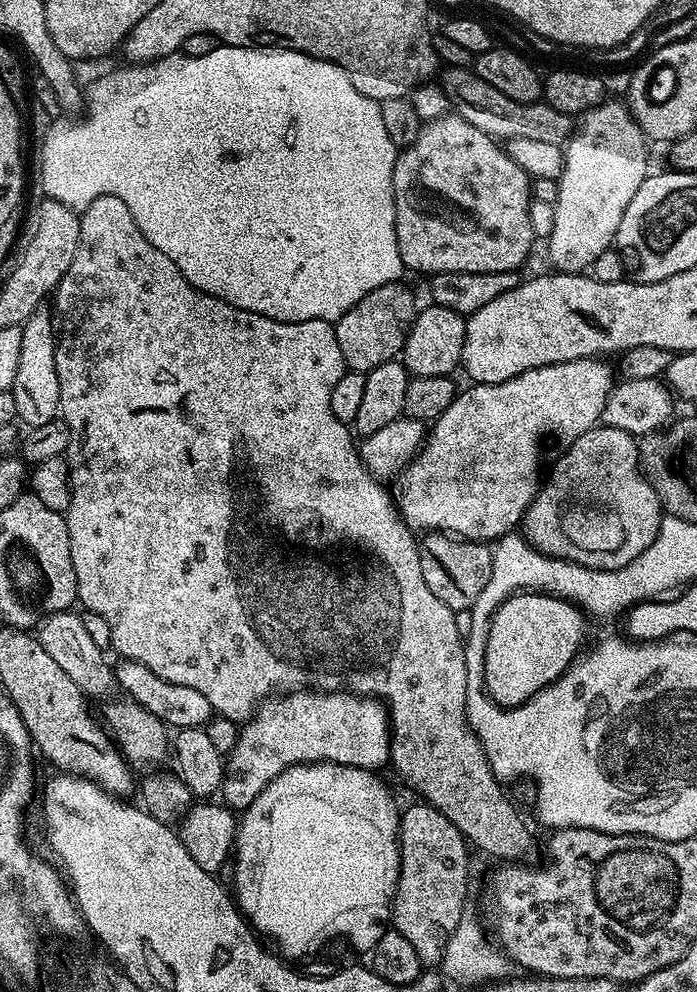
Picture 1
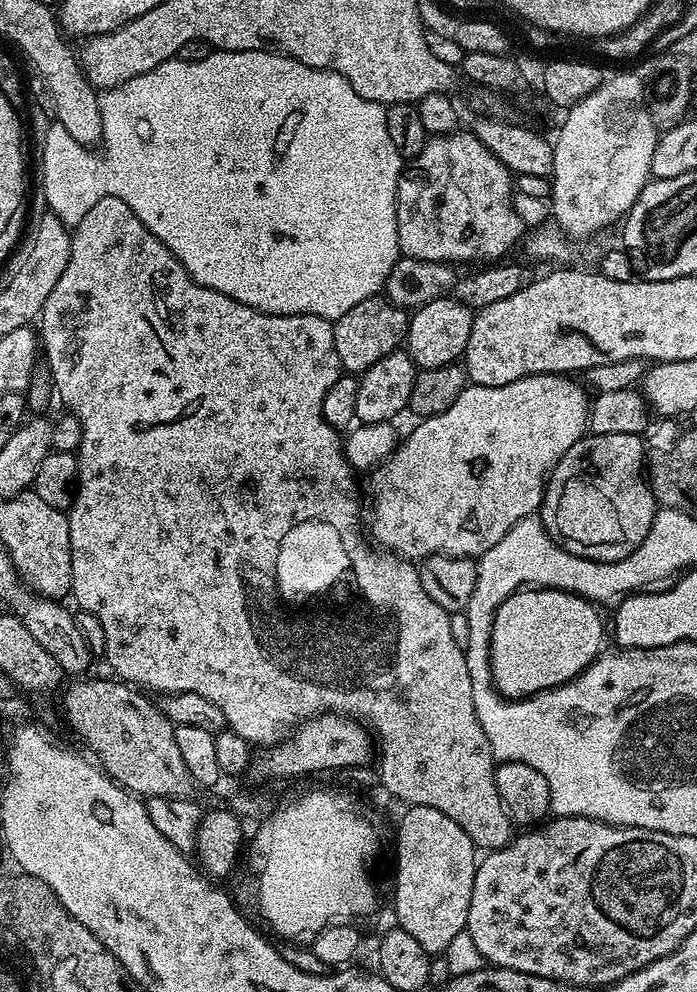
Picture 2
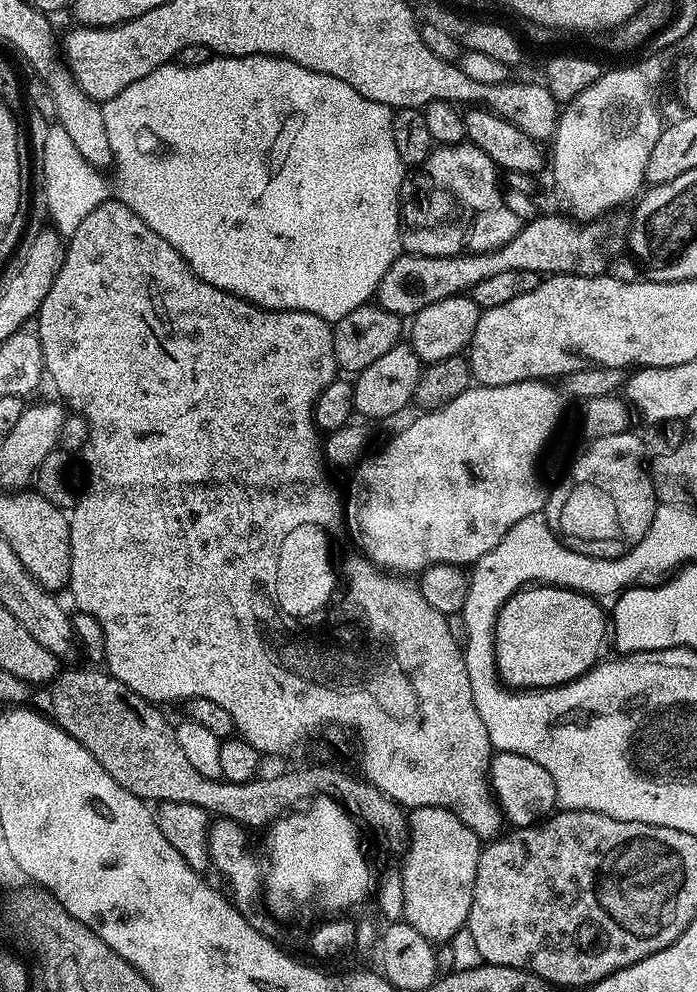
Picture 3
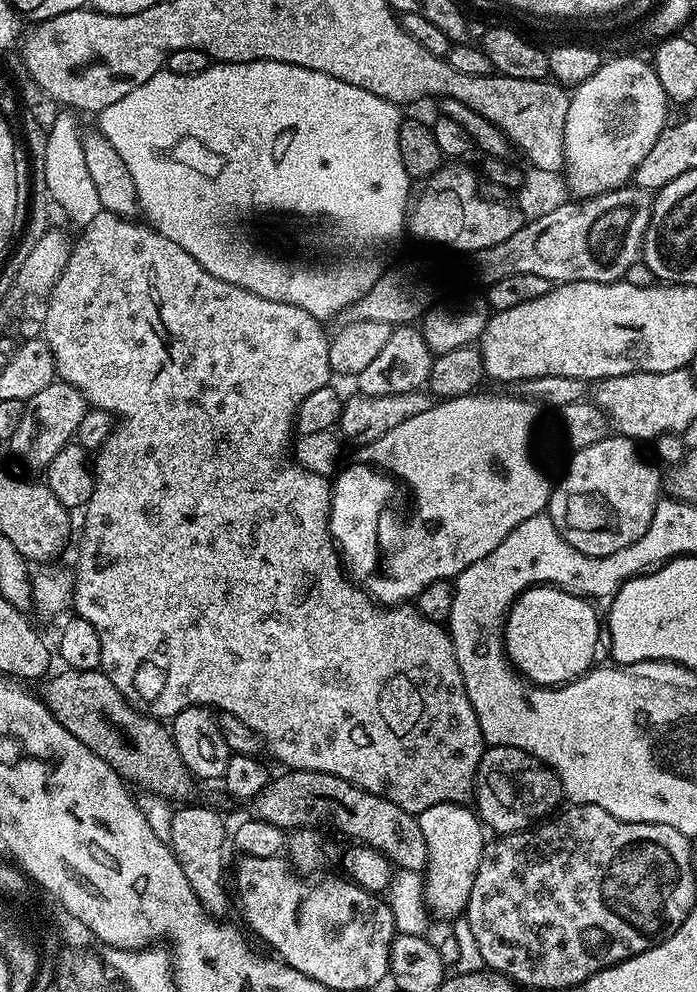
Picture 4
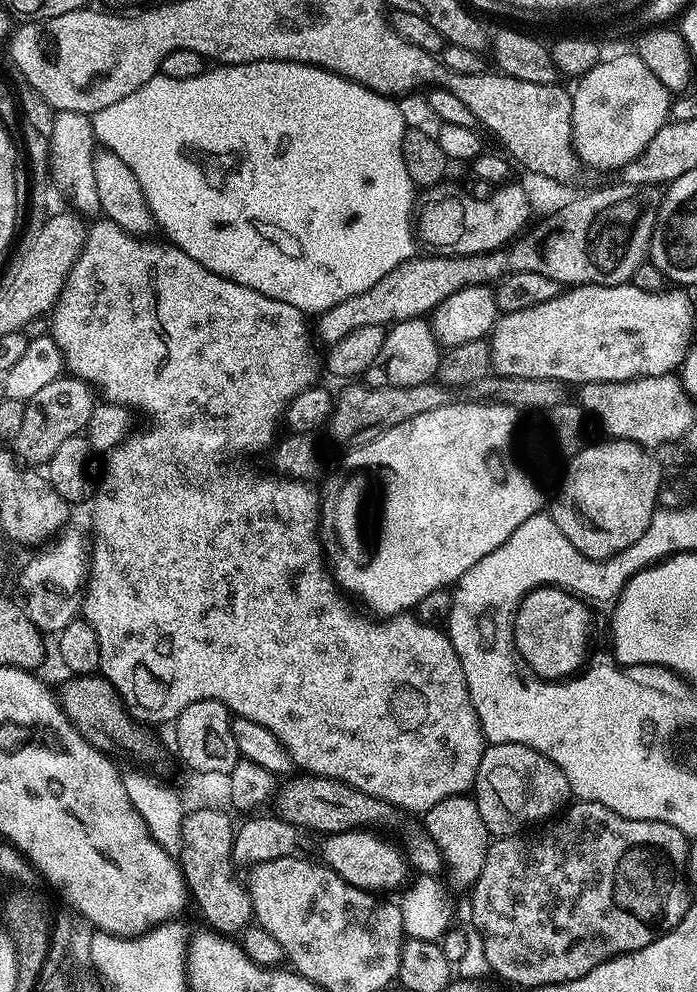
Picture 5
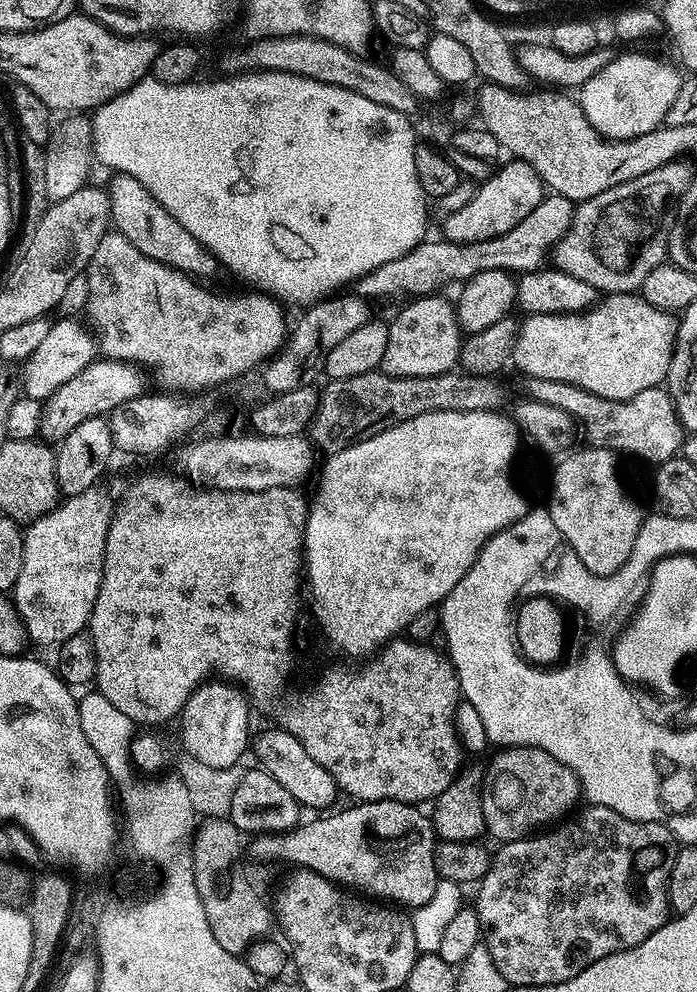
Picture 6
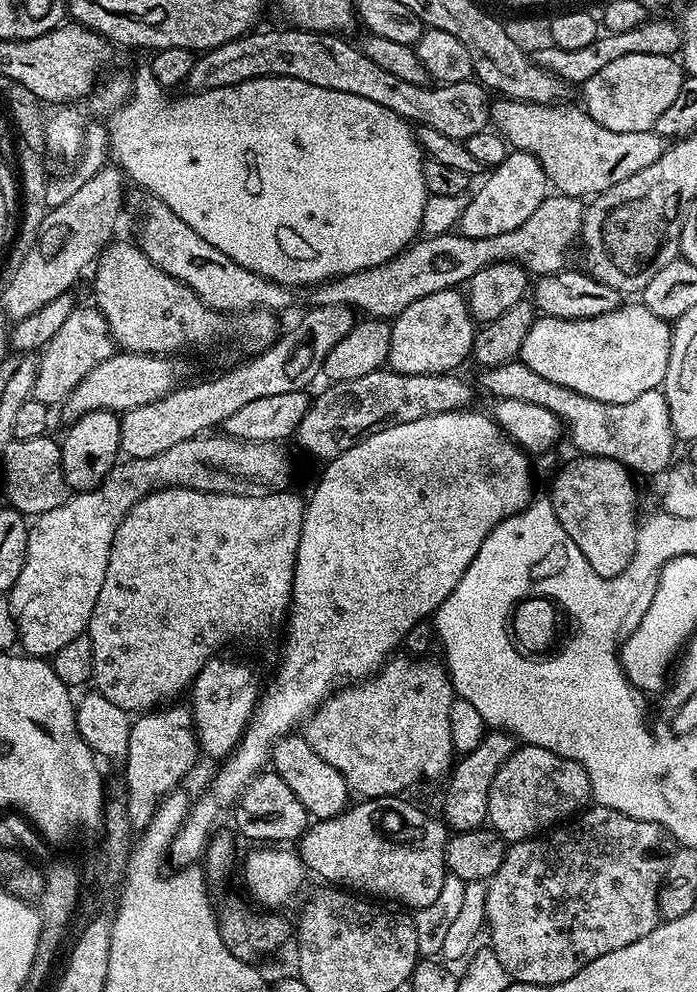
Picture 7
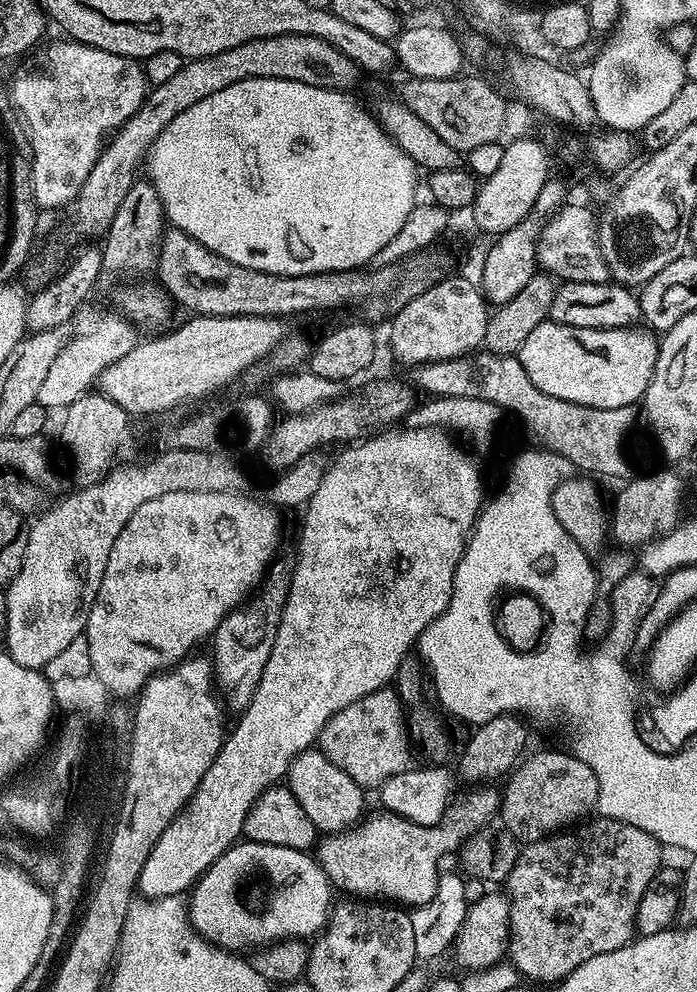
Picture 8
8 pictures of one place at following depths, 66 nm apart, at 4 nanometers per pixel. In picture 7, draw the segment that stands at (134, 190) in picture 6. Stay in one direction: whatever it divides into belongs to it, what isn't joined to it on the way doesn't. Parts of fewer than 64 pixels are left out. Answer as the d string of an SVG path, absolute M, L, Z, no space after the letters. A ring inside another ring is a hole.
M144 198L140 204L140 233L134 237L135 243L170 278L182 282L202 302L206 302L211 308L223 310L228 314L236 314L241 310L253 308L266 308L269 312L279 313L279 308L288 308L292 304L293 289L286 284L276 284L265 276L254 274L242 266L235 264L228 256L222 254L202 234L190 230L170 206L166 206L161 200Z

